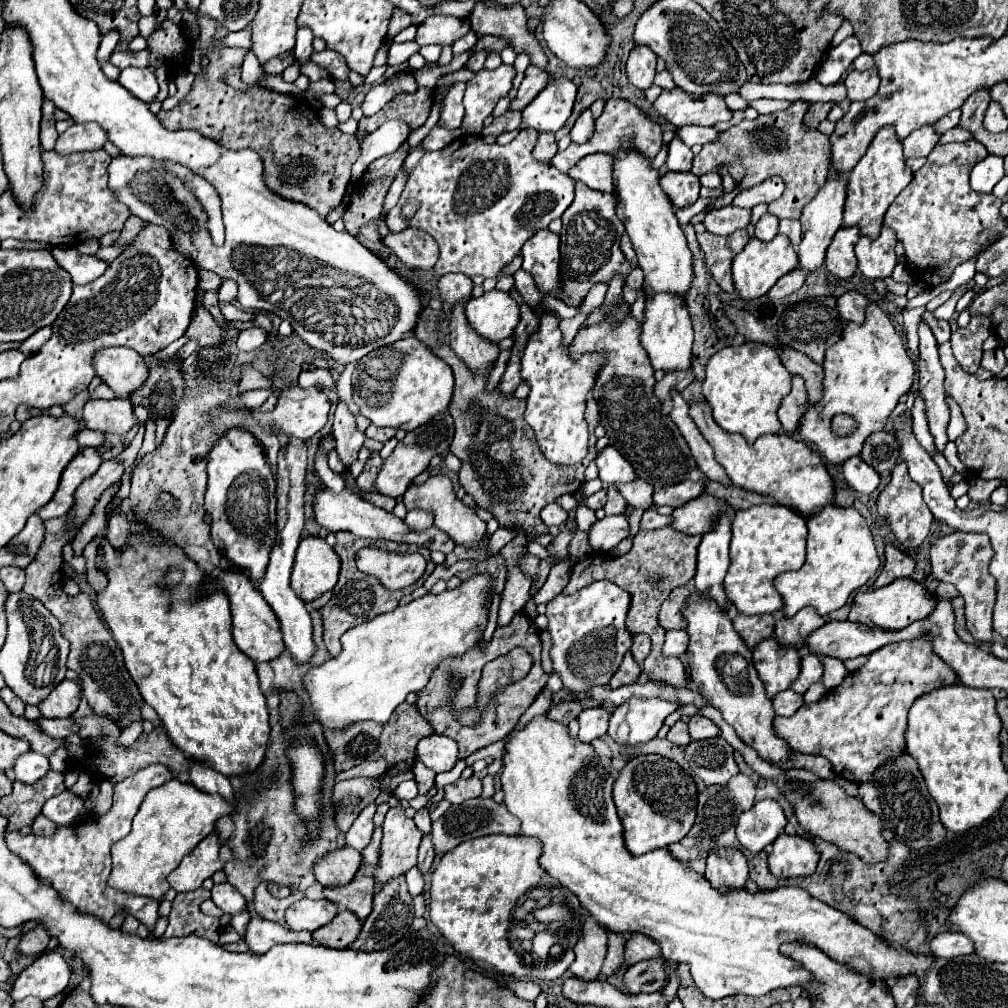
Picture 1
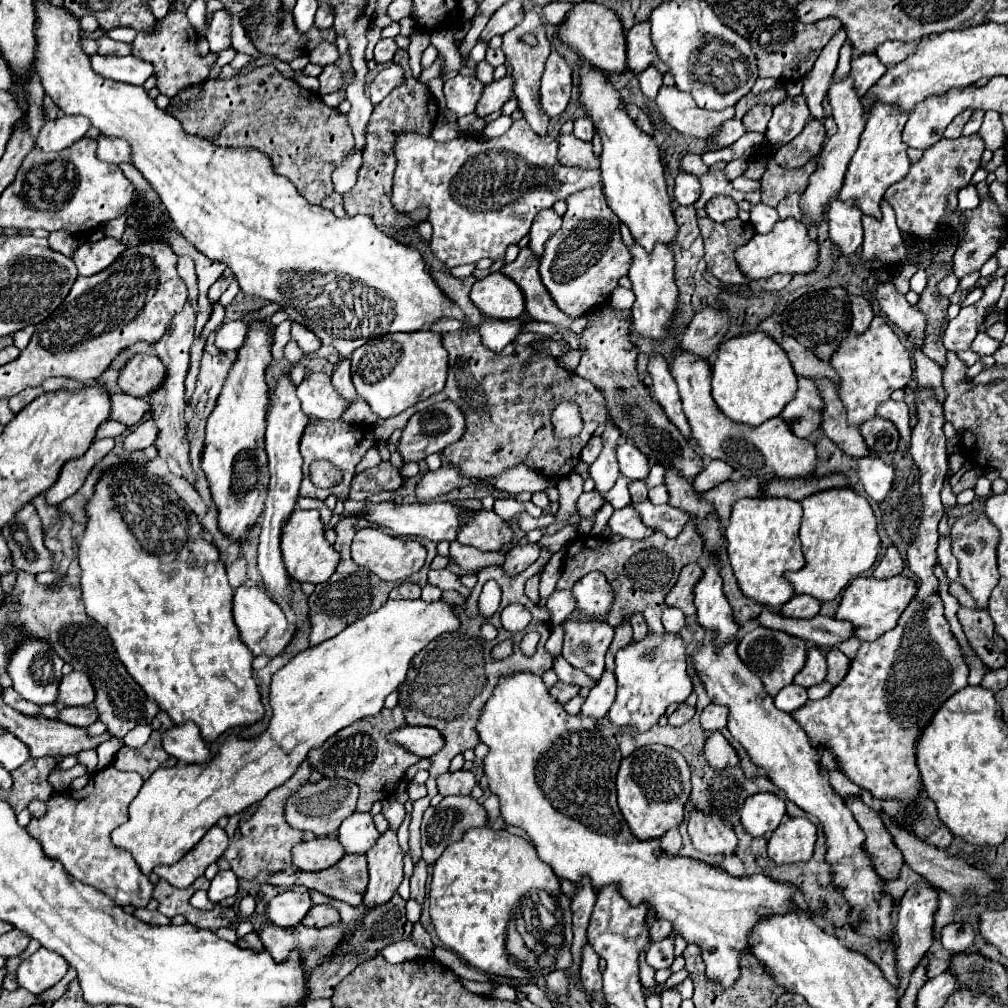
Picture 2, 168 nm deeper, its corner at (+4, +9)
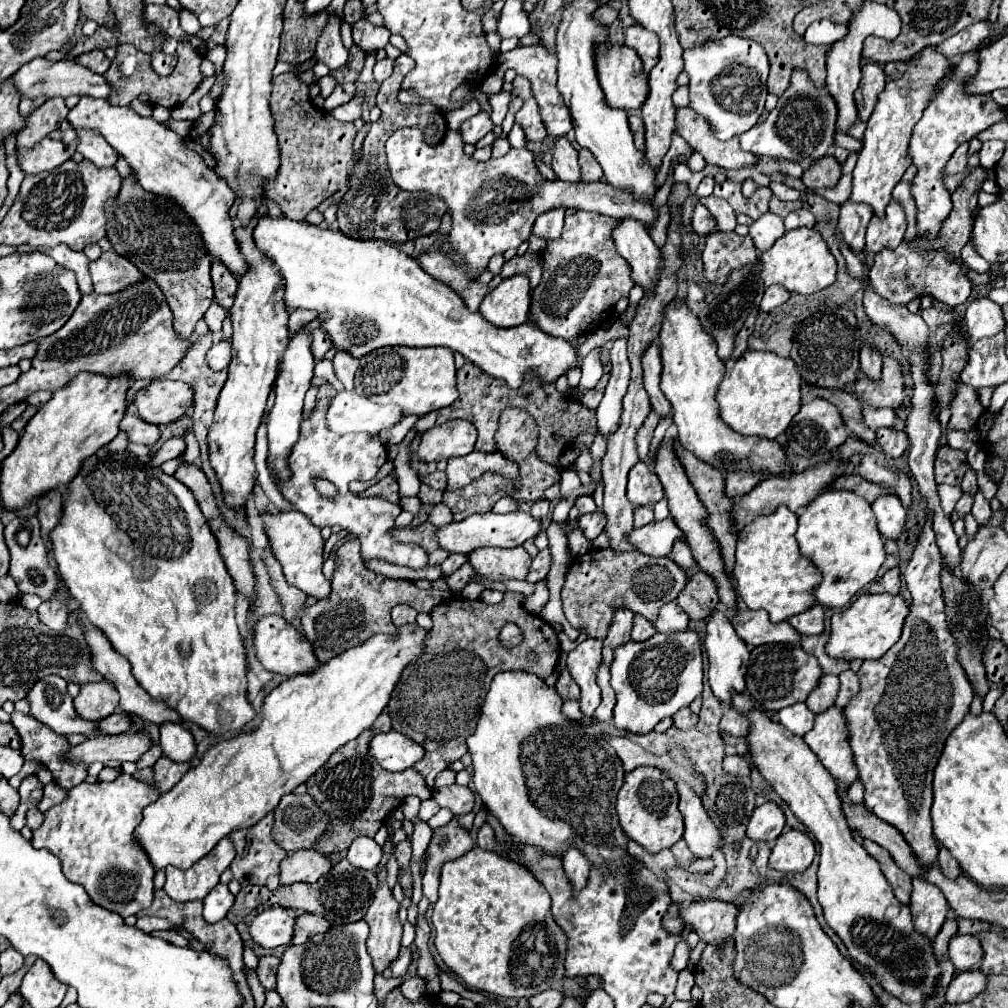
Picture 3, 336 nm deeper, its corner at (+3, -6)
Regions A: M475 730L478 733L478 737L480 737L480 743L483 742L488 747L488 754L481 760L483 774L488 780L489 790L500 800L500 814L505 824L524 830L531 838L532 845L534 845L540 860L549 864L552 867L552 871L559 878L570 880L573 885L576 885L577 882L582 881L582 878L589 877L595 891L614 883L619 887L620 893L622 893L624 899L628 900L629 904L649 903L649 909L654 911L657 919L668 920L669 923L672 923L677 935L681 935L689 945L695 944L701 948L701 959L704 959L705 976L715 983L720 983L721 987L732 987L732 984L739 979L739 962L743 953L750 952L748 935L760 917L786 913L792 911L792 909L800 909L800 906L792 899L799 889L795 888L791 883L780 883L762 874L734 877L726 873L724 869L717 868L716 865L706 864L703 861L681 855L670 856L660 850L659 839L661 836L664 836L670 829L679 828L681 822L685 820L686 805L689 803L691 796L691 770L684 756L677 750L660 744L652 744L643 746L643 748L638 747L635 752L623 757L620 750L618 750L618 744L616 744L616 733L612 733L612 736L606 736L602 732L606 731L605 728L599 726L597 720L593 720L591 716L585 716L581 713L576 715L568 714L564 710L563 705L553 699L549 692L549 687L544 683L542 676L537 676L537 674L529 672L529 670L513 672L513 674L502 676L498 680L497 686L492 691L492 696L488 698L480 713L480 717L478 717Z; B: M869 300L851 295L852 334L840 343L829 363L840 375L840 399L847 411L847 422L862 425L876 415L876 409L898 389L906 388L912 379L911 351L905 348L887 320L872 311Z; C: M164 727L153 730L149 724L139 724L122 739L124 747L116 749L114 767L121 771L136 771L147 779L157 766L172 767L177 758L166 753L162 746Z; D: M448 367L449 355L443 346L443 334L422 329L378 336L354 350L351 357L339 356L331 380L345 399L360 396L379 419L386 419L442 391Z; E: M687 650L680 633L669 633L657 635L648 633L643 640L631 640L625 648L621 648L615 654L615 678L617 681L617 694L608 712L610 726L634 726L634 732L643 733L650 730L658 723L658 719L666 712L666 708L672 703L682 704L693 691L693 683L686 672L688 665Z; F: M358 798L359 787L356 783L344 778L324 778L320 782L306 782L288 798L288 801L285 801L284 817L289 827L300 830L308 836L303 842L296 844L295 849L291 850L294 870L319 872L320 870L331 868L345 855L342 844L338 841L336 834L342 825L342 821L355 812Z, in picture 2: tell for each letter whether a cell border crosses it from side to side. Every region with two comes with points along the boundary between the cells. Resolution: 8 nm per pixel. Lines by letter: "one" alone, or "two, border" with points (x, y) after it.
A: two, border (623, 757), (615, 778), (617, 806), (629, 830), (636, 837), (658, 839)
B: two, border (875, 315), (869, 326), (862, 333), (852, 333)
C: two, border (153, 730), (140, 747), (125, 746)
D: two, border (351, 357), (350, 377), (357, 395)
E: one
F: two, border (335, 836), (310, 835), (308, 837)

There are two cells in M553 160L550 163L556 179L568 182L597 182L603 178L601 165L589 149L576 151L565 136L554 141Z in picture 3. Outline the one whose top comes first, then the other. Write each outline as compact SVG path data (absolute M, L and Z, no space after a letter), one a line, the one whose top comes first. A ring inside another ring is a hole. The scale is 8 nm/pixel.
M565 136L554 141L553 160L550 163L556 179L568 182L580 182L582 180L581 165L578 160L578 151L571 145Z
M583 147L579 150L578 160L582 170L582 182L597 182L600 181L601 177L603 178L604 173L601 165L589 149Z

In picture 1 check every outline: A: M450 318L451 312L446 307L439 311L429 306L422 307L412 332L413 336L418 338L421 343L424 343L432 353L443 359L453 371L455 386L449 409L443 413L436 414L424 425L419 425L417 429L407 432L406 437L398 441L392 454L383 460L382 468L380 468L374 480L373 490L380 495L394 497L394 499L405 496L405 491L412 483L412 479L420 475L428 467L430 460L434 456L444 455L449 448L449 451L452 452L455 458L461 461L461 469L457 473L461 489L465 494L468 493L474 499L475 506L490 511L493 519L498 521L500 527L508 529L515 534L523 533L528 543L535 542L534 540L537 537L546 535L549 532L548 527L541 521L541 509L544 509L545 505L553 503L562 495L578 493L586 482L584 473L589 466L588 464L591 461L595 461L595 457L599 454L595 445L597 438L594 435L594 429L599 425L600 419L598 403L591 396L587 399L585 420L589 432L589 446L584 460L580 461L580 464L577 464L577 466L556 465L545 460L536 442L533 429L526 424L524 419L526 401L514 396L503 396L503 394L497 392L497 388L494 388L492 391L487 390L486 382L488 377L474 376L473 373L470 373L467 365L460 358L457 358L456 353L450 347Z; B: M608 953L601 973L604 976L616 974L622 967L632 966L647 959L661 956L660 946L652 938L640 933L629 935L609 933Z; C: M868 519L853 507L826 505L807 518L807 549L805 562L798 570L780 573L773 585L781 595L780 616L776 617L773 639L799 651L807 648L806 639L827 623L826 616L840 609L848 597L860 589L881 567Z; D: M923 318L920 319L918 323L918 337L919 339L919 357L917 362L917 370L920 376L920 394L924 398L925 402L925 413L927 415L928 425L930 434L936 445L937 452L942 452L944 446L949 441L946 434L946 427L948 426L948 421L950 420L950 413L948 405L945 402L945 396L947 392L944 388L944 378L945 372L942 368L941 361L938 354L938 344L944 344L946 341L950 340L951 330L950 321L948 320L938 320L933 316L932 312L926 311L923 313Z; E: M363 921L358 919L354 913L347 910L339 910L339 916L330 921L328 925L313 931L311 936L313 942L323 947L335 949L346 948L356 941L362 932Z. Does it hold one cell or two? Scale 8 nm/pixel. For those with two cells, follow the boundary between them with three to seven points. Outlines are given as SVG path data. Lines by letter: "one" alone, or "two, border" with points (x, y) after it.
A: two, border (448, 410), (454, 425), (454, 434), (449, 447)
B: two, border (626, 935), (623, 942), (623, 961), (625, 966)
C: two, border (779, 616), (789, 617), (800, 608), (811, 606), (825, 617)
D: two, border (923, 318), (932, 336), (939, 343)
E: one

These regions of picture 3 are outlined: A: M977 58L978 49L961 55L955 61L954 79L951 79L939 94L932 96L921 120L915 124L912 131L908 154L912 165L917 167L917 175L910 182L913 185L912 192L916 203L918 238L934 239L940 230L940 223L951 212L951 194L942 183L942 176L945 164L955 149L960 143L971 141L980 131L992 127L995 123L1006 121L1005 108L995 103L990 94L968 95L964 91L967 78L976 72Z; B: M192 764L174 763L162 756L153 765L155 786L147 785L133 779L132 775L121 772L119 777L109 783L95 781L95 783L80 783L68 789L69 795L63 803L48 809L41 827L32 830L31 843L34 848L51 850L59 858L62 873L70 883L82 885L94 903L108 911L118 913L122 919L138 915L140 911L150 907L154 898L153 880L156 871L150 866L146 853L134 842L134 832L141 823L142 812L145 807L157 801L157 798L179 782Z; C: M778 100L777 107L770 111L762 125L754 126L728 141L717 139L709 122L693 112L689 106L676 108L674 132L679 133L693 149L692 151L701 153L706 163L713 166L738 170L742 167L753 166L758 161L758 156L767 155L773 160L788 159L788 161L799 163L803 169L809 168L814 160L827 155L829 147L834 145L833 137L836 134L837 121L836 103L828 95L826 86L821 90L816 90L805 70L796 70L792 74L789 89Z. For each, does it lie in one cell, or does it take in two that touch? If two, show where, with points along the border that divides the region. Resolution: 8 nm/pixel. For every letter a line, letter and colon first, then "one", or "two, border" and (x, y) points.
A: one
B: one
C: two, border (738, 136), (739, 145), (745, 151), (752, 152), (757, 156)

